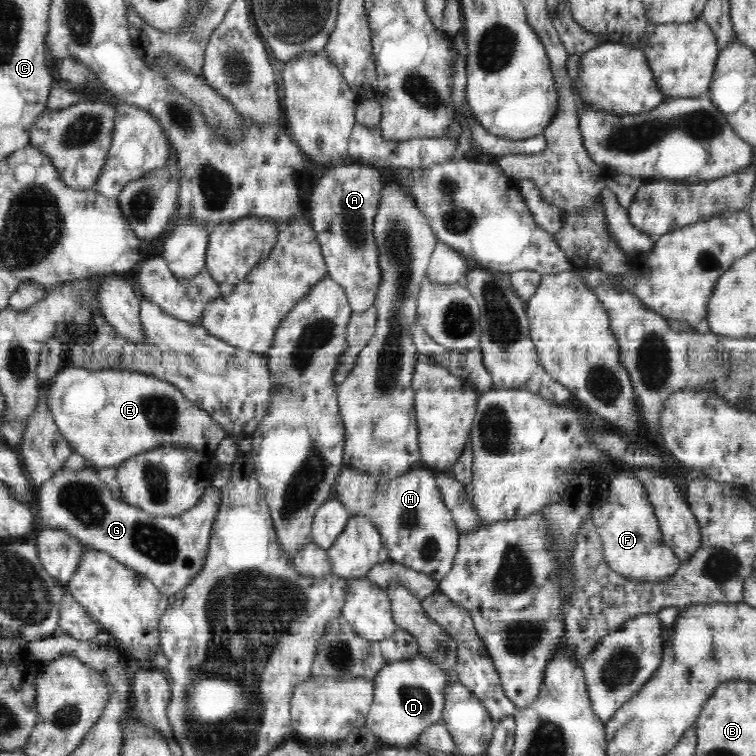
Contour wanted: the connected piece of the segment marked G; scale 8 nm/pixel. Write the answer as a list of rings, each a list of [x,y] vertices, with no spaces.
[[[86,466],[79,471],[58,469],[42,483],[36,499],[43,527],[64,529],[83,545],[107,552],[128,568],[146,575],[163,595],[170,597],[186,588],[202,570],[222,493],[218,487],[210,486],[190,510],[179,516],[155,517],[122,499],[115,500],[98,472]]]

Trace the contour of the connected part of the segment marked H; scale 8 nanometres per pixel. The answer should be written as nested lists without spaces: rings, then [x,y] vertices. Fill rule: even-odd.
[[[344,467],[336,481],[336,499],[340,500],[351,515],[364,515],[381,532],[383,548],[390,560],[423,572],[435,581],[441,581],[453,566],[459,547],[458,528],[450,509],[444,504],[435,481],[436,473],[430,469],[410,470],[391,479],[378,479],[358,469]]]

